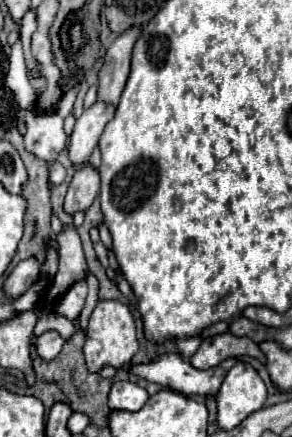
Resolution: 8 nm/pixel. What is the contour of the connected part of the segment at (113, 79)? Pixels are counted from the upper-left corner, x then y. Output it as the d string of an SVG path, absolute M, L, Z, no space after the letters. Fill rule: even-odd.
M132 27L122 33L108 49L104 63L98 71L98 101L118 105L118 99L124 91L128 73L130 73L130 53L140 35L140 27Z

